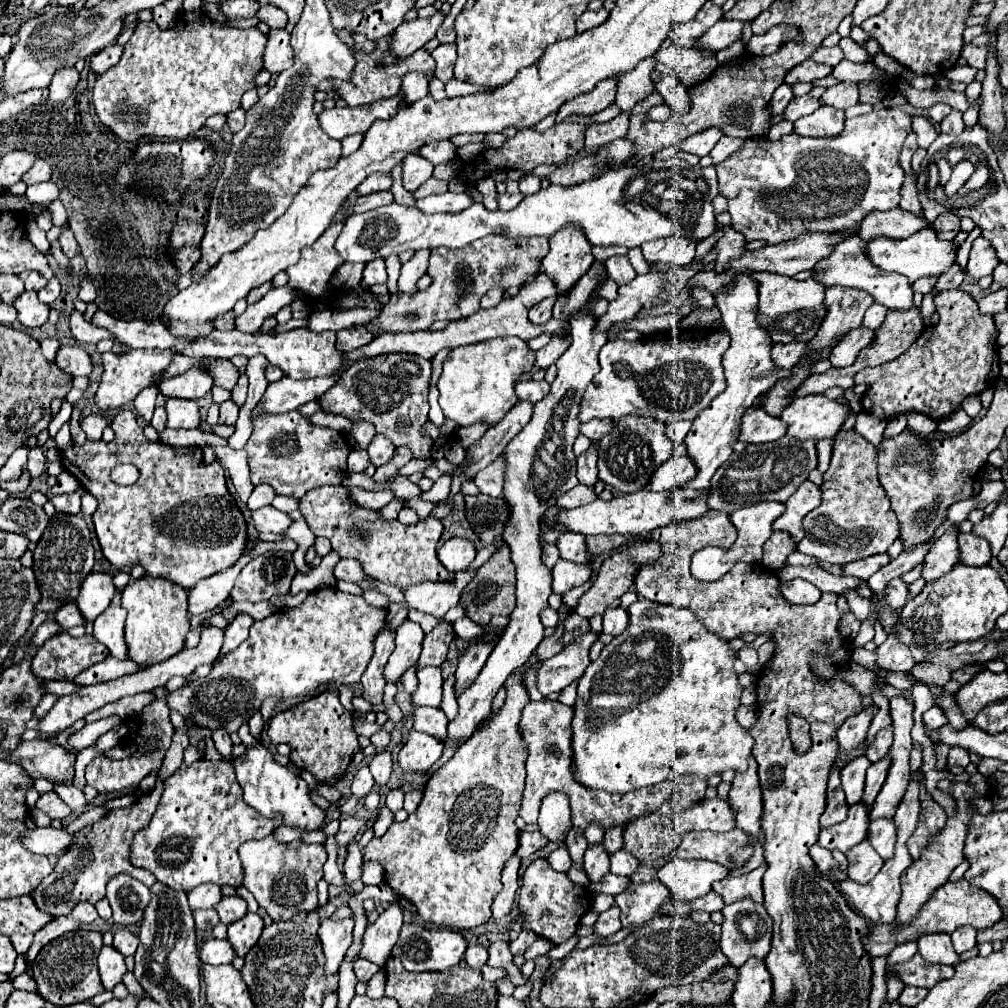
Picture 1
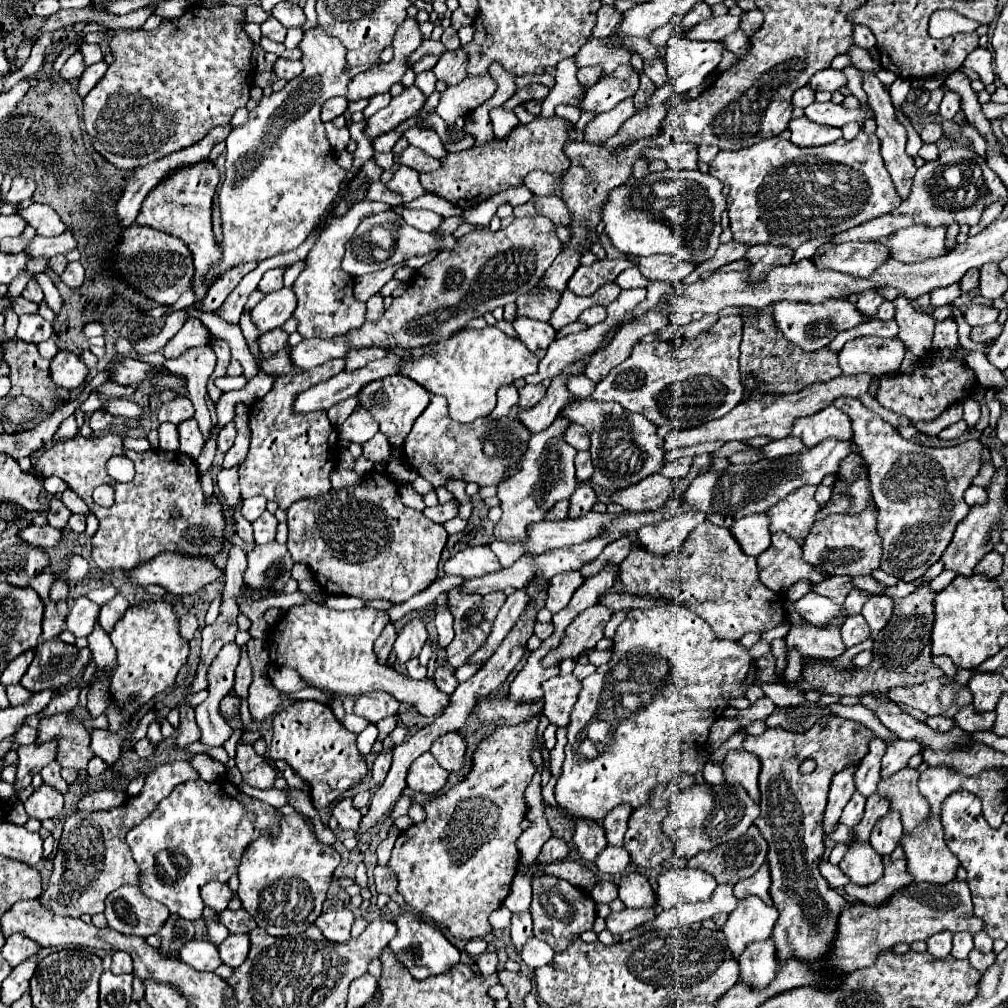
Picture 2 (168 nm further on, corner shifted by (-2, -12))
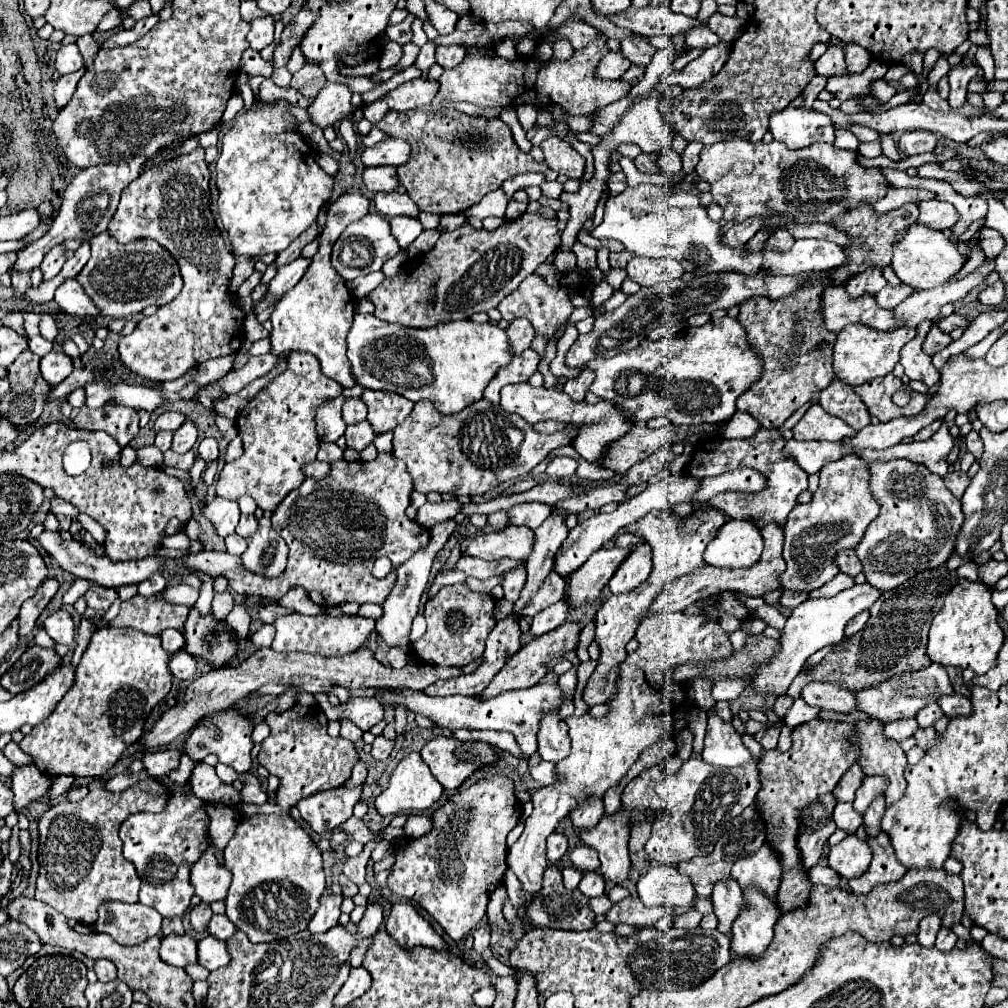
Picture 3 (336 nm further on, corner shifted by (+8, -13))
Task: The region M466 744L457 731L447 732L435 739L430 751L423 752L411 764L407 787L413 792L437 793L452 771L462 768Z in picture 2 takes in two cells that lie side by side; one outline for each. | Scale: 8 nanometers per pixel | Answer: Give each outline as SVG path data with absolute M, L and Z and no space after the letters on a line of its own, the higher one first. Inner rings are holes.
M457 731L447 732L432 742L430 751L436 763L451 773L462 768L466 753L465 740Z
M431 751L423 752L411 764L407 777L407 787L413 792L437 793L445 784L450 772L436 763Z

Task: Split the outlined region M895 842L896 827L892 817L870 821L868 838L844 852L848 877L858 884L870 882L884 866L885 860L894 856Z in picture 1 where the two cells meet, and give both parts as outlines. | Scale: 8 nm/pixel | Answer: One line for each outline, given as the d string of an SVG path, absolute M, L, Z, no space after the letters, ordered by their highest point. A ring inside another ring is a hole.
M878 817L870 821L867 840L883 860L893 857L896 842L896 827L893 818Z
M867 839L855 844L844 853L848 862L846 868L848 877L858 884L870 882L885 863Z

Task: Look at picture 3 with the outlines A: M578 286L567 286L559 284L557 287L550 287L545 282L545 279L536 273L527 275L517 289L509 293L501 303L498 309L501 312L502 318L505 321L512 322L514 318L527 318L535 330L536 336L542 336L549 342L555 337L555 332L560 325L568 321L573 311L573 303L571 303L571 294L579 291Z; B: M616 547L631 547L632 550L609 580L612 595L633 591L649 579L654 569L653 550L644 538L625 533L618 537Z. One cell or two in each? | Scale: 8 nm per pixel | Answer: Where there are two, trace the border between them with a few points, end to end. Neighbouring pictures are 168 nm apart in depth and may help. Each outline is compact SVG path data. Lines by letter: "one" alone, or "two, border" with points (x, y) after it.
A: one
B: one

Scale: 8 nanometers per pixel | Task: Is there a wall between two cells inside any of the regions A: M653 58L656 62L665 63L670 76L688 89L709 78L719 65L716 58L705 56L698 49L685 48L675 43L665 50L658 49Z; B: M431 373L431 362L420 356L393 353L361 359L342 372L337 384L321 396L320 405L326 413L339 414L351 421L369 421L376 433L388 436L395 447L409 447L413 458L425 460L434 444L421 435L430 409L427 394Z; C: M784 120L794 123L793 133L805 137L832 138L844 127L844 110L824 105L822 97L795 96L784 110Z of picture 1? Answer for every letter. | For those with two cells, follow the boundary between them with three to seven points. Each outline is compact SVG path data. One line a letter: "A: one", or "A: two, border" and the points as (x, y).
A: one
B: one
C: two, border (824, 106), (807, 115), (802, 115), (794, 123)

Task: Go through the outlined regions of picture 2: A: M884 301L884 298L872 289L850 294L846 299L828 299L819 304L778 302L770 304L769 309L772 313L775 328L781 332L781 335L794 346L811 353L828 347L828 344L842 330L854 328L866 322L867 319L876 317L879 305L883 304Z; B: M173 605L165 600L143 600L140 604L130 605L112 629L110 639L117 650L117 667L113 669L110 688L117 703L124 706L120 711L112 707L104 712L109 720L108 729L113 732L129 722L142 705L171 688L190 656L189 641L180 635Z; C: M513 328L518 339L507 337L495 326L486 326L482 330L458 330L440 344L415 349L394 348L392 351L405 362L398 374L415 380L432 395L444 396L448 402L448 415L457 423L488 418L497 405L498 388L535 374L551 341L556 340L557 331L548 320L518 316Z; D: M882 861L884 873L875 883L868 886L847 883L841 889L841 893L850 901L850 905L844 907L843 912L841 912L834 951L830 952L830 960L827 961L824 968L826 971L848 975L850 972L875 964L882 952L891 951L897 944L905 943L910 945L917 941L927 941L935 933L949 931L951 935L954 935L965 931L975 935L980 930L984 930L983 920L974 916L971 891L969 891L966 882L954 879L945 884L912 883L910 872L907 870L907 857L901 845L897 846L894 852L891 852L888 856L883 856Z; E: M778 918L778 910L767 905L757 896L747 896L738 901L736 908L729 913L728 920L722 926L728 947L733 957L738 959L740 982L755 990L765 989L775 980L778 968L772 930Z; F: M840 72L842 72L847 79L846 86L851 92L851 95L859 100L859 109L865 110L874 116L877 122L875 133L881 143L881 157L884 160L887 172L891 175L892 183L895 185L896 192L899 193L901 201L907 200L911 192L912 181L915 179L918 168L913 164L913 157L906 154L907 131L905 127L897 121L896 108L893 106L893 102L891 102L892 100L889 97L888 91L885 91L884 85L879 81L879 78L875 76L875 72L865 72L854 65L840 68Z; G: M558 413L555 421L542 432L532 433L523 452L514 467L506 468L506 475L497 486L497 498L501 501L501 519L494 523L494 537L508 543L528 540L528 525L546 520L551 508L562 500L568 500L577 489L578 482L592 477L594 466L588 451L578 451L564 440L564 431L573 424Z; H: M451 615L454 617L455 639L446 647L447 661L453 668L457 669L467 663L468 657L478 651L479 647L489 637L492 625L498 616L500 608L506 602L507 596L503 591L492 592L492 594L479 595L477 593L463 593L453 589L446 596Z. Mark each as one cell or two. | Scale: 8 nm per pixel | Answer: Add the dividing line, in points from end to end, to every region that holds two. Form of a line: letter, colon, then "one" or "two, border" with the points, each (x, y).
A: two, border (845, 299), (857, 309), (868, 318)
B: one
C: two, border (517, 339), (528, 349), (539, 360)
D: two, border (912, 883), (899, 889), (887, 901), (876, 906), (864, 903), (850, 903)
E: two, border (770, 937), (753, 941), (739, 958)
F: two, border (874, 75), (867, 73), (862, 82), (871, 112)
G: two, border (577, 450), (573, 464), (578, 481)
H: one

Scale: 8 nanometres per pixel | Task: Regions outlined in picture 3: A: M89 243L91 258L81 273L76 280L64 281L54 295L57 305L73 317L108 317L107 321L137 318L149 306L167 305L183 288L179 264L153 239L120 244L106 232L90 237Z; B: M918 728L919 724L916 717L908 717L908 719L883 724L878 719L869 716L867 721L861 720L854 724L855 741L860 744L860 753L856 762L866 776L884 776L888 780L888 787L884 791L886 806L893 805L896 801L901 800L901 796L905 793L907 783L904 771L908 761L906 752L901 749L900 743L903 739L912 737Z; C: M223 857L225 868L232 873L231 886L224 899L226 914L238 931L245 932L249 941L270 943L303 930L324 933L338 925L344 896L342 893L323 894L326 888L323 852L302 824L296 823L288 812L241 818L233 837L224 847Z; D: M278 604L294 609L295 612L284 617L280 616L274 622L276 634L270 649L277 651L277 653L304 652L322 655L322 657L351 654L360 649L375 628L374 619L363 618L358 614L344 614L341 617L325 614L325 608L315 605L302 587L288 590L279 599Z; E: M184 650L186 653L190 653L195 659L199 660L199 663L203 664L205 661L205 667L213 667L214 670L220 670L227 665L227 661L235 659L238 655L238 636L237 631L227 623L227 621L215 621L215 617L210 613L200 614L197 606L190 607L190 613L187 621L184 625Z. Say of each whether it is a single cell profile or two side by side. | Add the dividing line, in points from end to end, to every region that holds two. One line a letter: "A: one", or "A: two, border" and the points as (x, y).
A: two, border (75, 280), (100, 310), (101, 316)
B: two, border (885, 724), (883, 727), (884, 735), (889, 739), (894, 739), (899, 744)
C: two, border (323, 895), (319, 898), (319, 905), (308, 922), (308, 929)
D: two, border (295, 612), (306, 615), (324, 613)
E: one

